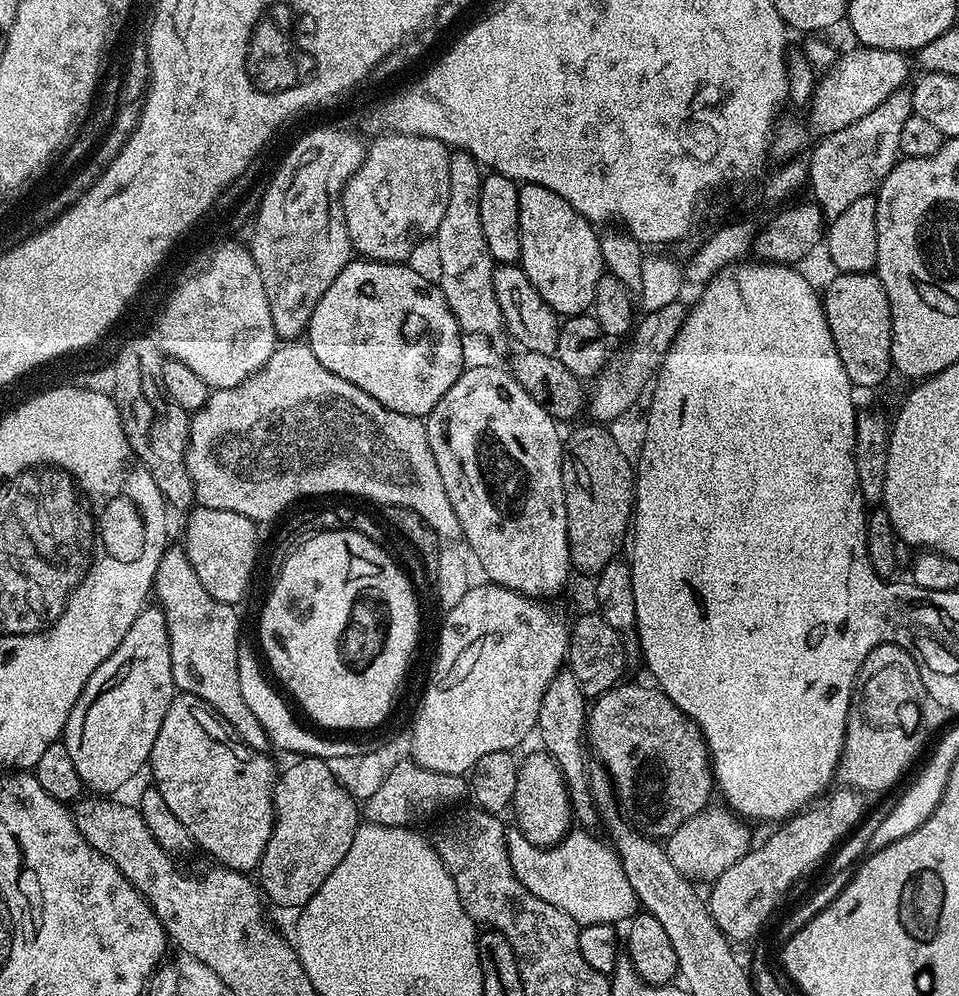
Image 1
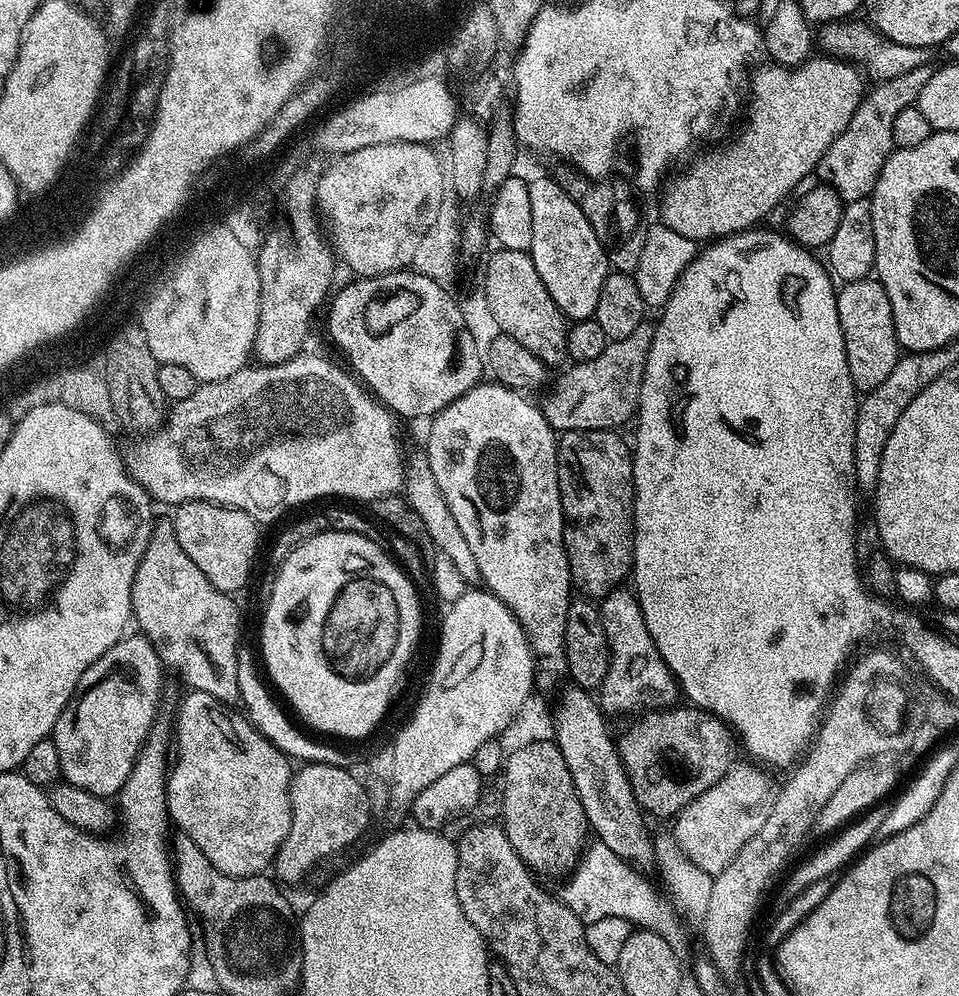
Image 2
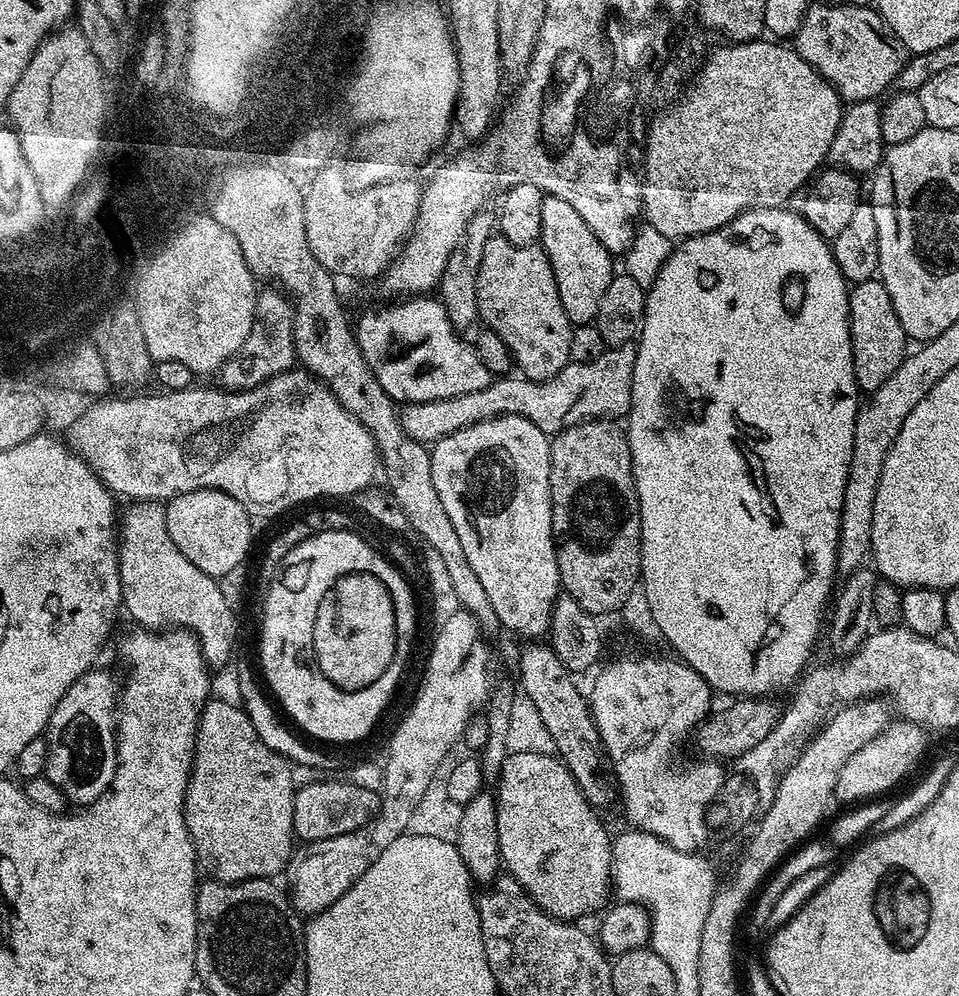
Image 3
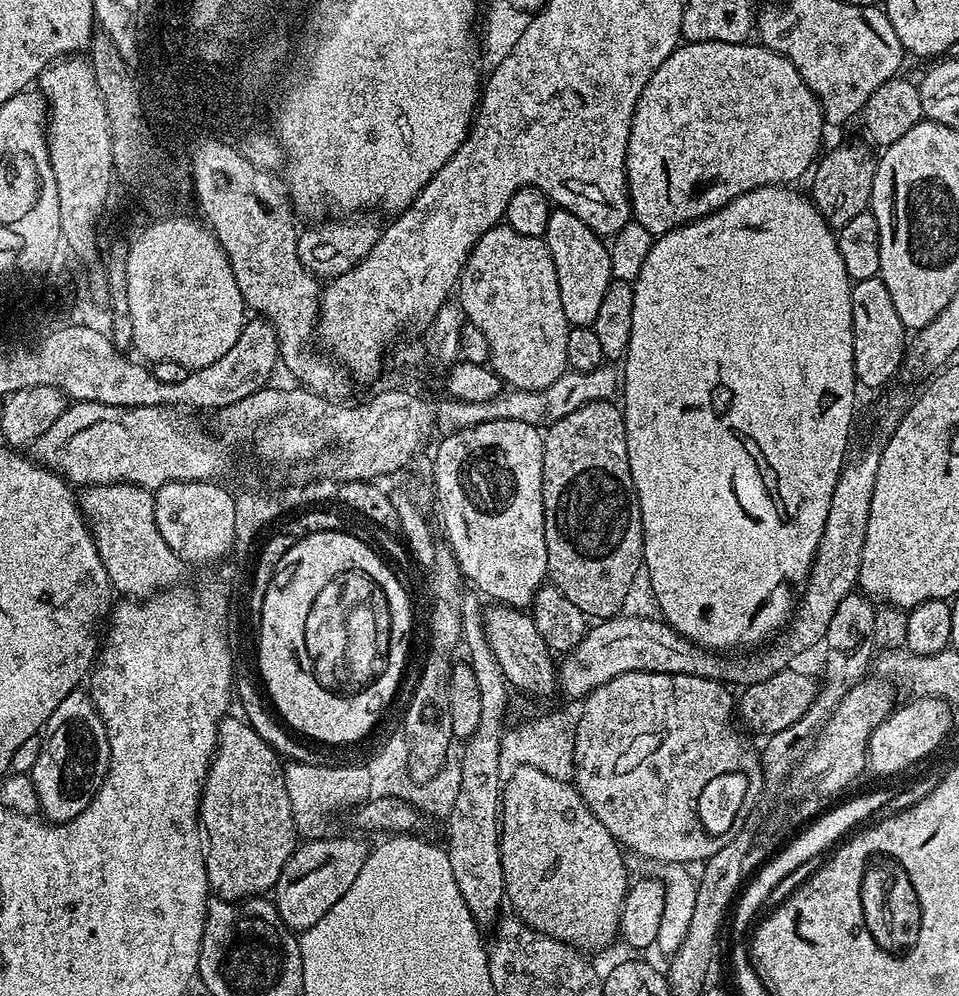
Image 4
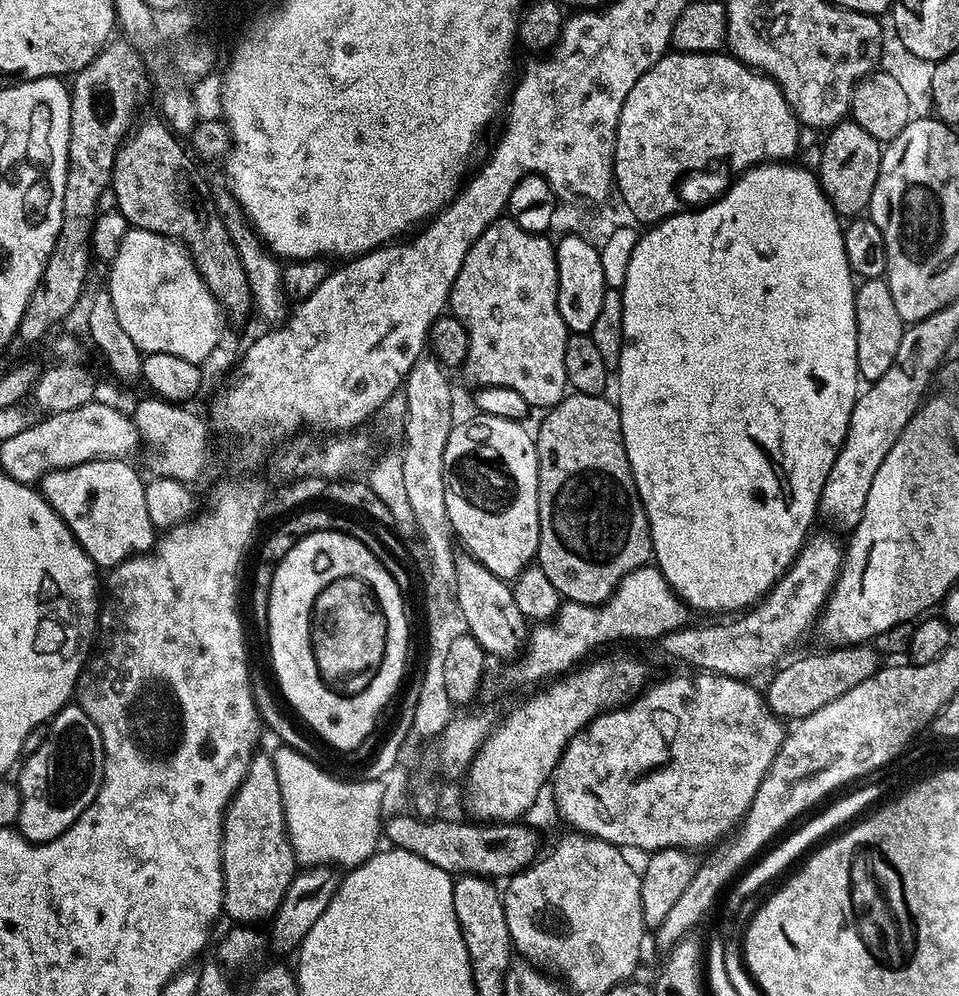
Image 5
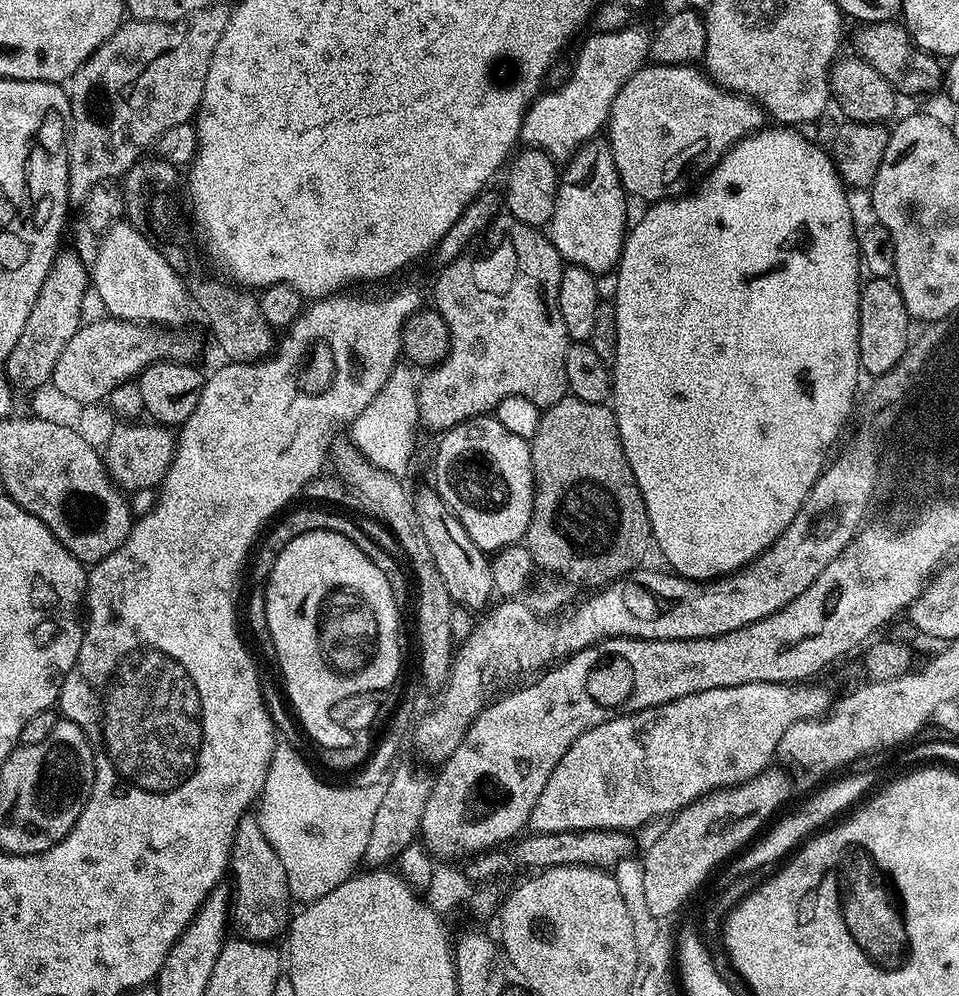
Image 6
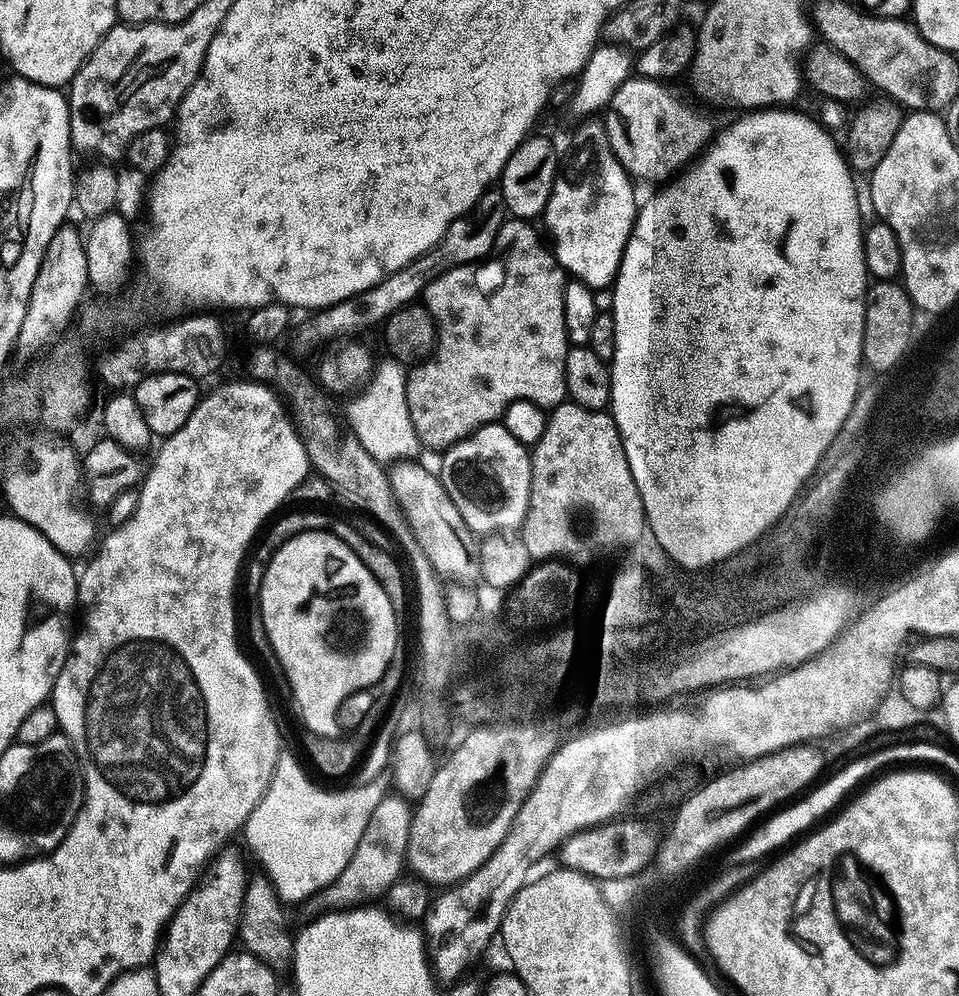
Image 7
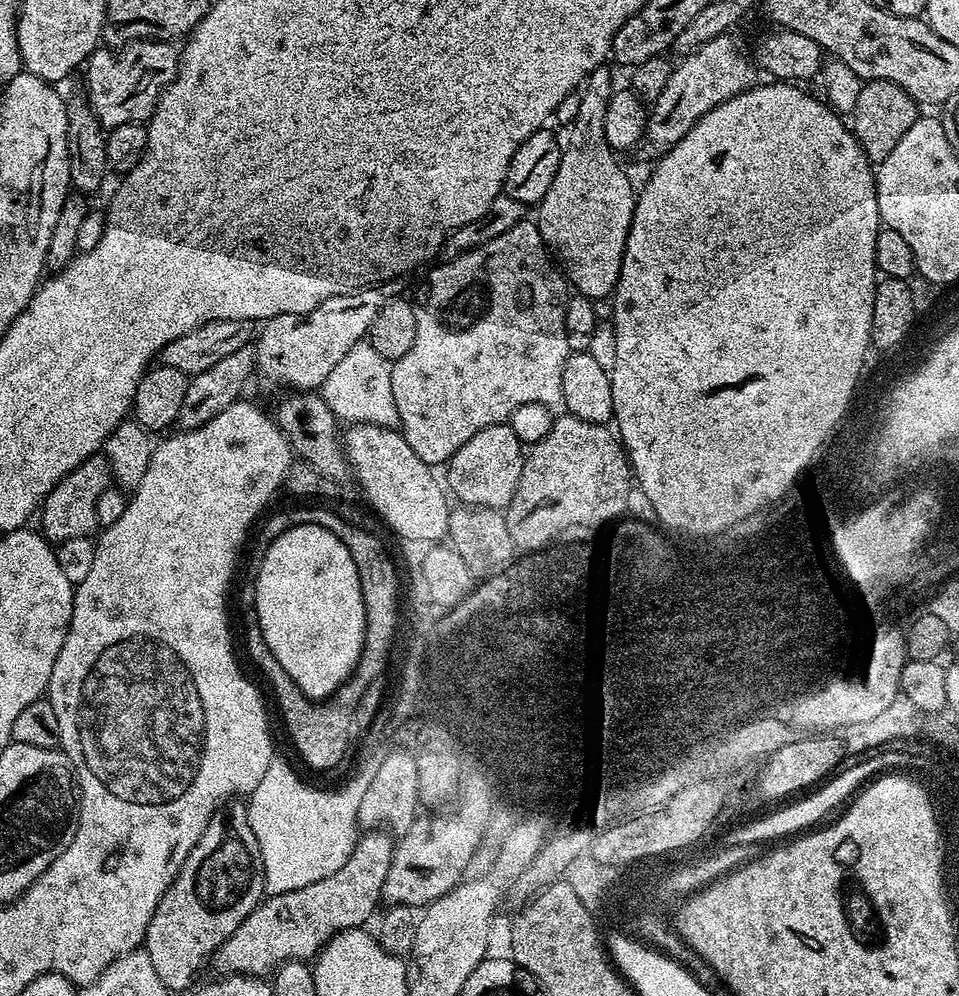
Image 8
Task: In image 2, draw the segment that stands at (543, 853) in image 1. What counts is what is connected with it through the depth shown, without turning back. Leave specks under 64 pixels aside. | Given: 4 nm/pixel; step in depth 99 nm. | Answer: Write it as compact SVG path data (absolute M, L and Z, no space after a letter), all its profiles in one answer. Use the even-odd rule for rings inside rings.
M593 839L585 847L579 864L563 881L564 889L558 892L558 896L566 907L574 910L574 914L584 925L602 922L602 918L626 918L639 929L661 932L669 938L675 937L675 932L680 928L675 910L642 876L645 875L620 860L618 854L610 850L610 846Z

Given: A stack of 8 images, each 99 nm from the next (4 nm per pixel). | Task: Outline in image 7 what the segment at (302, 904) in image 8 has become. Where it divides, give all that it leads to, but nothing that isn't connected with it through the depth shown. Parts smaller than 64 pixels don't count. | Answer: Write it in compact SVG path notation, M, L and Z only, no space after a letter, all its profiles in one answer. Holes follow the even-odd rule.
M385 794L382 802L374 806L374 814L370 814L370 822L366 822L362 842L358 842L358 850L354 850L354 858L346 862L346 870L342 870L336 881L319 893L318 901L320 900L321 909L347 910L379 901L397 880L401 879L403 872L400 871L405 871L408 858L412 813L413 809L409 801L403 796Z

